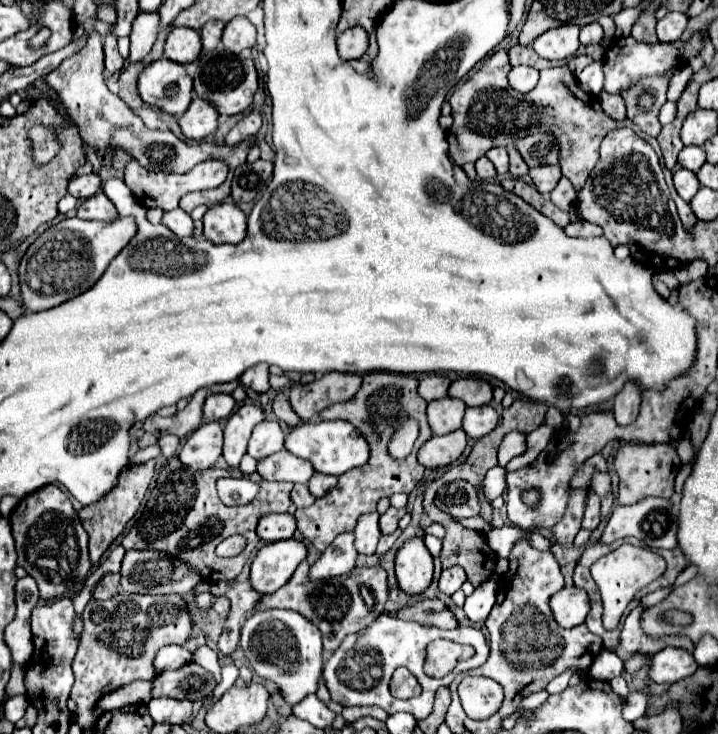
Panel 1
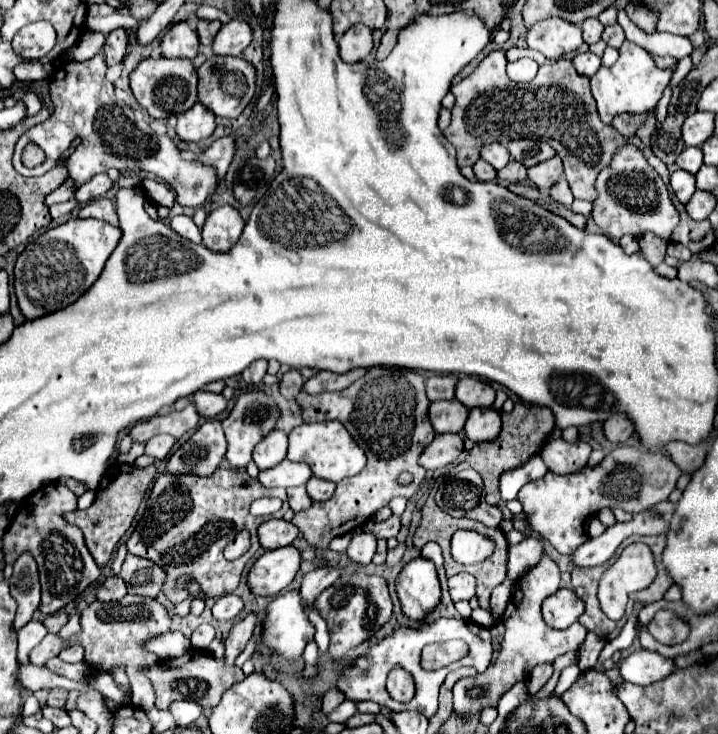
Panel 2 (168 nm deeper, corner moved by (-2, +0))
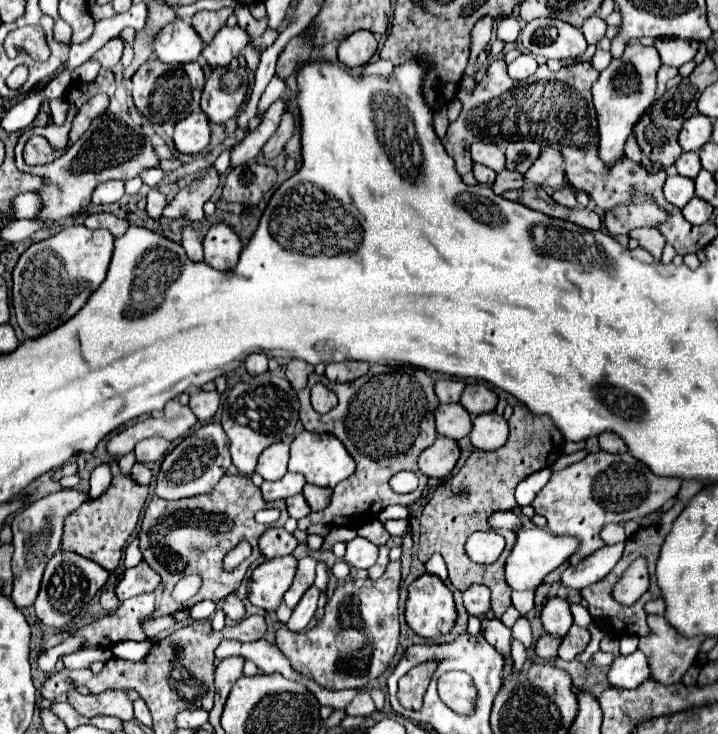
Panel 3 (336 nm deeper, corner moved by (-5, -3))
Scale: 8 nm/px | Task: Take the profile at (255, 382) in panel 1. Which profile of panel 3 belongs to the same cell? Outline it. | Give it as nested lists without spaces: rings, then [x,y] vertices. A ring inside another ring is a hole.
[[[251,354],[251,356],[247,356],[245,364],[247,364],[247,372],[251,376],[267,372],[267,356],[265,354]]]

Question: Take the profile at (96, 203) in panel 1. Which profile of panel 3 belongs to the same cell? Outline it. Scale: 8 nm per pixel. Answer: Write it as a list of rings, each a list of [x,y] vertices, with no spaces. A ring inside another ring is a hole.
[[[91,214],[91,216],[85,218],[85,226],[91,228],[91,230],[105,228],[105,230],[109,230],[115,238],[117,238],[117,236],[123,236],[125,230],[129,228],[127,220],[119,220],[119,218],[113,216],[113,214]]]

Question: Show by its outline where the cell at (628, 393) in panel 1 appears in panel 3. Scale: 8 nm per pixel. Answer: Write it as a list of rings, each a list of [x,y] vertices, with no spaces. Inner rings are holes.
[[[603,432],[599,436],[599,446],[601,446],[601,450],[611,452],[611,454],[623,454],[623,452],[627,452],[627,446],[623,444],[623,440],[619,436],[613,436],[613,432]]]

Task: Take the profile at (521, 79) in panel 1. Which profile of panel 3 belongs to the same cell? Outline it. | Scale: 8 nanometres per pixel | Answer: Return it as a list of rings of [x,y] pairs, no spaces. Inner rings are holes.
[[[521,54],[517,60],[513,60],[511,64],[507,64],[507,74],[513,80],[525,80],[529,78],[533,72],[537,70],[537,62],[533,56],[525,56]]]

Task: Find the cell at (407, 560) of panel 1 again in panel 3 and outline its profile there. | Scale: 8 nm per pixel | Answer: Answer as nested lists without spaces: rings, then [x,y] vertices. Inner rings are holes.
[[[419,576],[409,586],[405,620],[417,636],[427,640],[449,634],[457,624],[451,590],[437,576]]]

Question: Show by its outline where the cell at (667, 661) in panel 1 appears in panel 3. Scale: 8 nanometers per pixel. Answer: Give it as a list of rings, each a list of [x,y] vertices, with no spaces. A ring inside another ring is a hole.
[[[635,650],[629,656],[617,656],[609,666],[607,680],[615,688],[637,688],[649,678],[649,664],[643,652]]]

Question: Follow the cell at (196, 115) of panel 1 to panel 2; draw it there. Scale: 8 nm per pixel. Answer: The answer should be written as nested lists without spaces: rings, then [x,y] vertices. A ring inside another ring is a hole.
[[[200,103],[182,113],[176,125],[178,137],[186,143],[208,139],[214,133],[214,129],[216,129],[216,115]]]

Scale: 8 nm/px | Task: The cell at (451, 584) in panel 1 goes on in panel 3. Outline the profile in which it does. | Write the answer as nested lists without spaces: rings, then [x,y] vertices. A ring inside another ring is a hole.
[[[473,584],[465,594],[463,594],[463,600],[465,600],[465,608],[471,616],[477,616],[477,618],[483,618],[489,610],[491,610],[491,600],[489,600],[489,588],[485,584]]]

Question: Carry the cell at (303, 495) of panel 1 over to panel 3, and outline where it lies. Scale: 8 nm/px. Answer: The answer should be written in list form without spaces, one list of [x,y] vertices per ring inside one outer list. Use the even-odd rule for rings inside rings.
[[[295,494],[291,498],[287,498],[287,512],[291,518],[303,518],[307,516],[311,510],[309,510],[309,504],[305,502],[305,498],[301,494]]]

